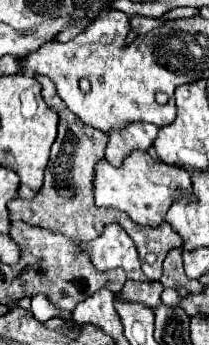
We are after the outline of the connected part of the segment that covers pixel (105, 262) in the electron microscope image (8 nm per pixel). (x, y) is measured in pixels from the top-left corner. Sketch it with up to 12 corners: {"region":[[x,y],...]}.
{"region":[[119,224],[81,250],[99,272],[123,268],[127,278],[151,282],[139,266],[135,242]]}

